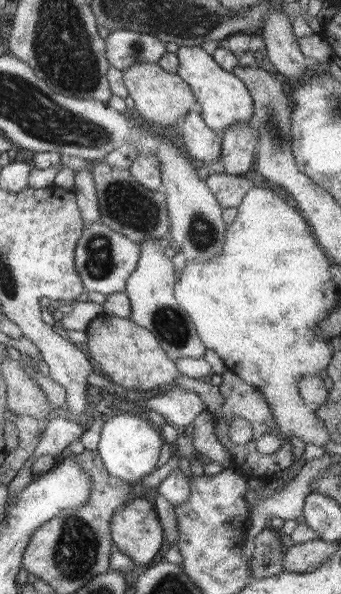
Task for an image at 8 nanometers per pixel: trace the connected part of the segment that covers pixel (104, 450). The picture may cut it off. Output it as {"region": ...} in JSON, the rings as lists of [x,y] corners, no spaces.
{"region":[[[118,412],[114,417],[104,420],[99,437],[97,452],[104,470],[109,475],[130,485],[134,480],[153,472],[158,461],[162,437],[159,429],[148,422],[144,416]]]}

